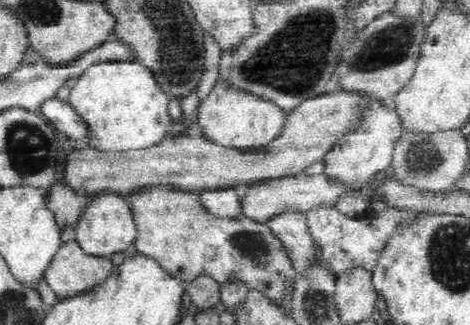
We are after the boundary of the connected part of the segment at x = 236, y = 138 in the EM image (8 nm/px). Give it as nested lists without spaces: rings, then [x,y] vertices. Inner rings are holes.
[[[219,78],[198,106],[197,123],[207,140],[231,148],[263,148],[283,126],[286,114],[275,102],[230,85]]]

